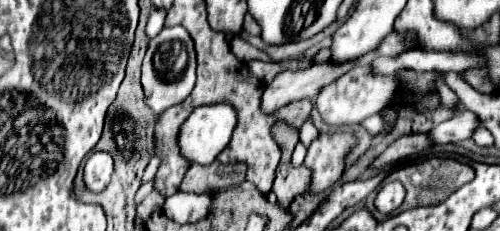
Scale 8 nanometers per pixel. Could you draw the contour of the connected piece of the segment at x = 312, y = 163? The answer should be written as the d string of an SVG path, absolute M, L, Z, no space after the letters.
M320 133L320 137L308 147L304 165L312 171L308 193L319 193L331 188L344 170L344 155L354 145L354 137L346 133Z

